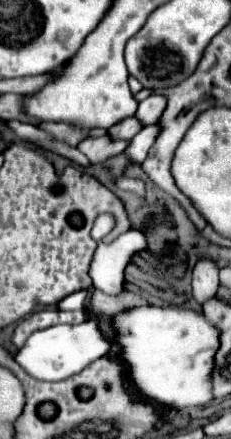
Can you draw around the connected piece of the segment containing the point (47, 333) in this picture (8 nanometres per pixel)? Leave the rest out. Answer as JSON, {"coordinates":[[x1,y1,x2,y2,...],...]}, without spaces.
{"coordinates":[[89,319,81,325,53,325,43,331,35,331,27,339,25,347,17,353,17,363,33,377,39,377,43,381,61,381,71,375,77,375,95,359,107,355,111,347,113,341,103,335,95,319]]}

